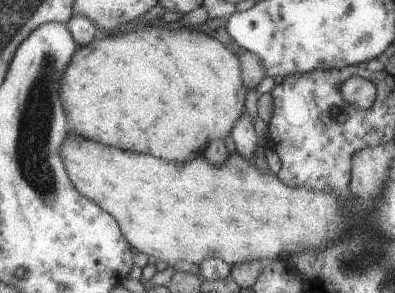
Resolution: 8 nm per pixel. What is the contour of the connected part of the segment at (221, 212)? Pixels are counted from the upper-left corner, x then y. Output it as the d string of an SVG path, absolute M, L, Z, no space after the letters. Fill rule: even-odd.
M69 129L58 148L58 156L74 188L110 214L124 240L149 256L152 262L167 262L173 266L178 260L187 260L197 265L214 257L229 265L252 260L265 263L280 254L306 252L306 248L326 248L326 244L332 244L342 232L346 232L346 228L350 228L346 216L342 216L342 206L346 204L342 196L308 188L288 188L274 173L258 170L255 164L248 164L248 160L236 152L229 154L228 160L218 168L203 156L178 164L104 146Z

